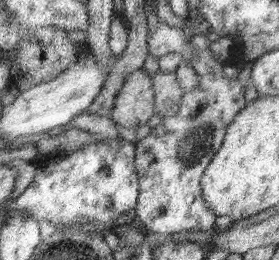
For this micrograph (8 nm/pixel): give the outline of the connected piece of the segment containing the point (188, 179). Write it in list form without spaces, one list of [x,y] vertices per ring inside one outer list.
[[[205,33],[193,36],[191,41],[197,50],[187,64],[192,66],[200,76],[200,87],[186,92],[182,98],[180,110],[173,116],[162,118],[160,124],[145,139],[136,143],[135,163],[140,180],[140,197],[135,210],[136,218],[142,226],[145,226],[147,232],[152,231],[161,236],[184,231],[204,231],[207,233],[216,231],[218,216],[210,211],[210,205],[204,200],[202,179],[212,159],[222,148],[226,129],[247,106],[246,96],[244,96],[246,84],[242,84],[236,77],[226,78],[224,66],[227,63],[214,58],[211,47],[213,42]]]

